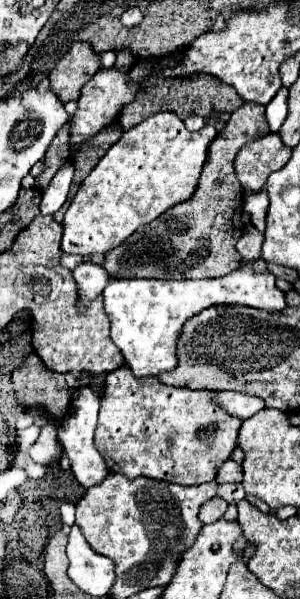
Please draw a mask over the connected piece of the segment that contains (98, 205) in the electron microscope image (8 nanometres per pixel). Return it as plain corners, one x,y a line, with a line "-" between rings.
164,111
124,131
120,141
108,149
82,181
72,199
62,221
62,251
80,255
106,253
118,247
140,225
152,223
172,205
188,201
198,187
208,145
218,135
214,127
216,119
222,119
222,115
210,117
204,129
192,133
176,115

